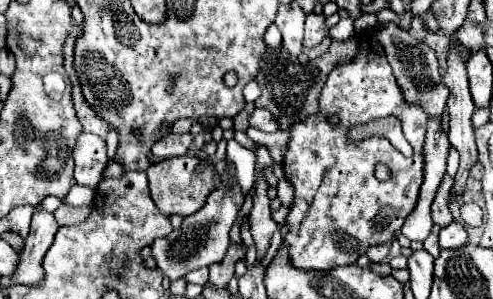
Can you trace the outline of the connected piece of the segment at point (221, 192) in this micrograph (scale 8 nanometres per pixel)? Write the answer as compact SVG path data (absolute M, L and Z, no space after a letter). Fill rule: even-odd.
M220 165L216 167L216 173L218 173L218 185L206 197L204 207L198 209L196 213L184 217L180 231L174 229L170 235L154 241L154 245L152 245L152 257L156 259L158 267L166 273L166 277L170 281L184 277L192 269L208 267L212 263L222 261L228 247L230 247L230 235L228 233L238 219L240 207L244 203L244 193L242 193L238 179L228 175Z

